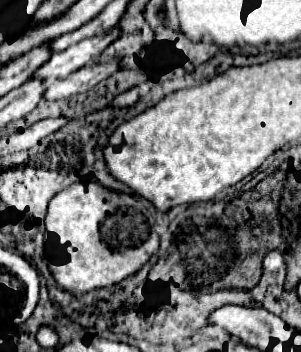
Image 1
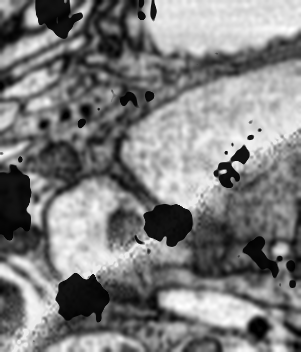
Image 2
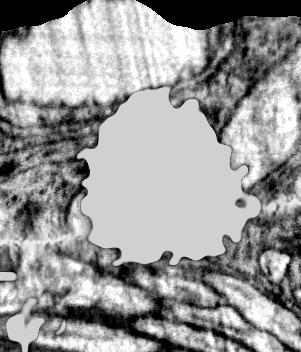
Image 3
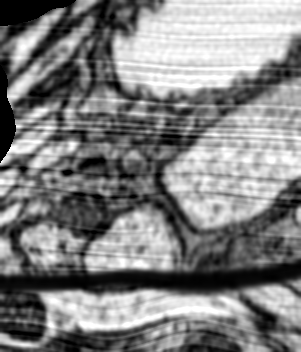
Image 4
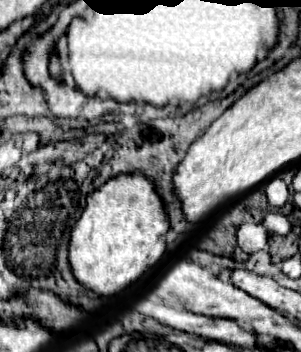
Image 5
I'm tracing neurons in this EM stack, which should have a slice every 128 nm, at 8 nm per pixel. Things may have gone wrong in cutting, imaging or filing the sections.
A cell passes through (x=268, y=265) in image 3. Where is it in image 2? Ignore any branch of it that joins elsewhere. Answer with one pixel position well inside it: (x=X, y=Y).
(x=280, y=249)

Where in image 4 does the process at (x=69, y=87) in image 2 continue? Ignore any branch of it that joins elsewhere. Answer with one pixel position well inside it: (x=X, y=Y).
(x=49, y=157)

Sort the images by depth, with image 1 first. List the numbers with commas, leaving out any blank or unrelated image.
1, 2, 4, 5, 3

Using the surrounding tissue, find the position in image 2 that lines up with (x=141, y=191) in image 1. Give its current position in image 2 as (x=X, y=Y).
(x=135, y=197)

